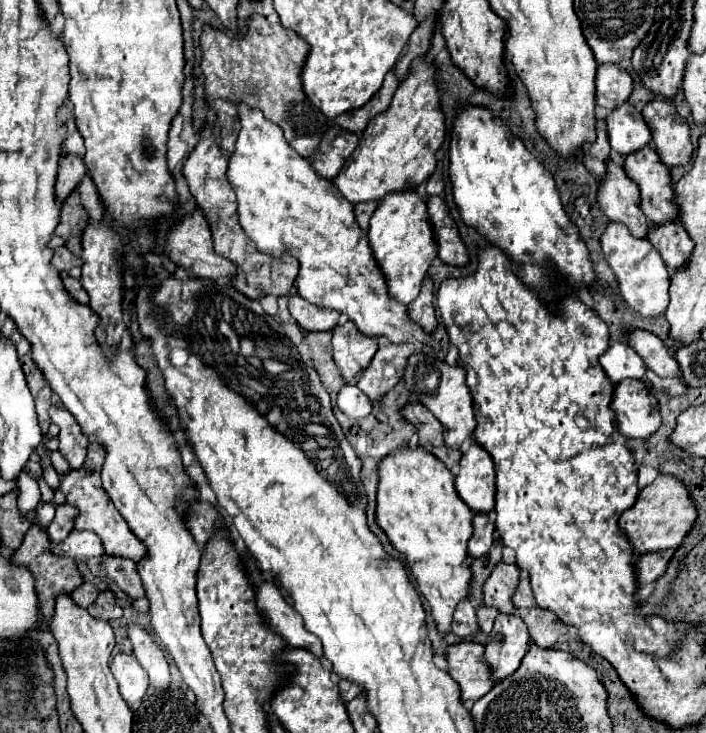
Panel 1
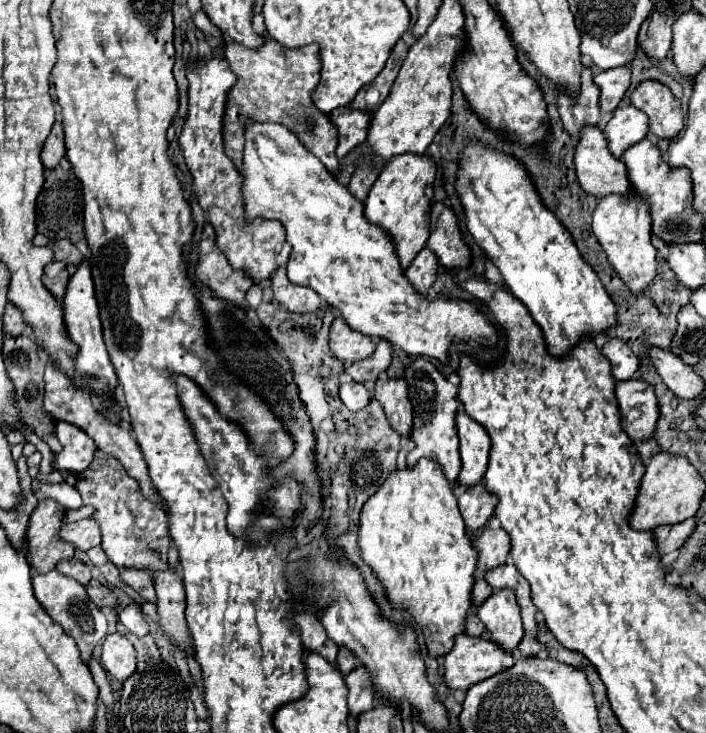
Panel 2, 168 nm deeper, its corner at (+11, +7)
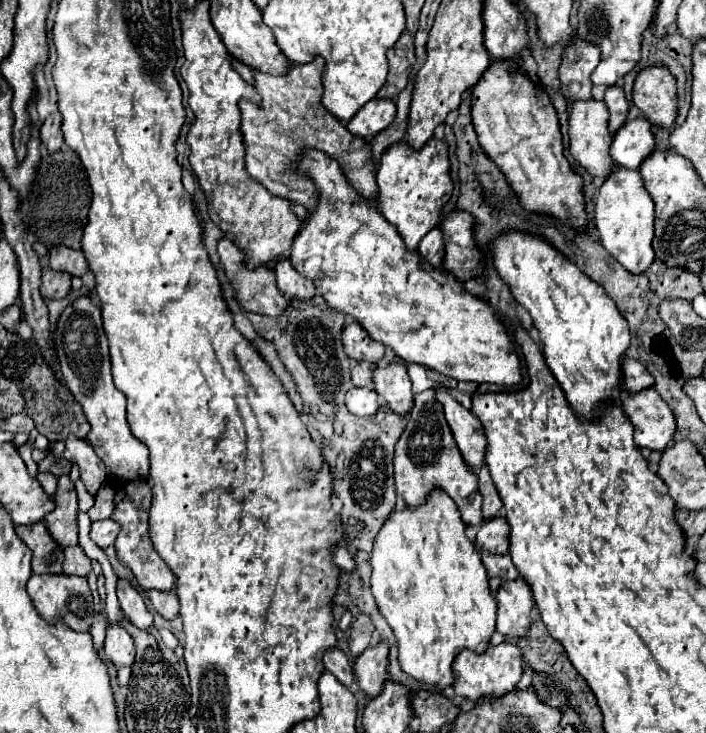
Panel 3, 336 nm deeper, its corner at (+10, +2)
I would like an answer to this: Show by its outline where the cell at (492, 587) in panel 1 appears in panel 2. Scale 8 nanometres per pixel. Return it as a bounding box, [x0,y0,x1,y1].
[474,527,510,573]

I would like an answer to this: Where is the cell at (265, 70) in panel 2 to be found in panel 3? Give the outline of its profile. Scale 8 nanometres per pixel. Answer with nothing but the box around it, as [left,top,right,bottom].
[239,56,377,208]

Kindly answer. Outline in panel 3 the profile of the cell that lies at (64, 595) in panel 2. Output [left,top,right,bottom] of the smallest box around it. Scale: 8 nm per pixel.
[27,574,95,632]

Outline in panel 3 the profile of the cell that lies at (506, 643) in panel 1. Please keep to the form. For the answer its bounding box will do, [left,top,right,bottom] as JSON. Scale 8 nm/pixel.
[497,578,533,636]

